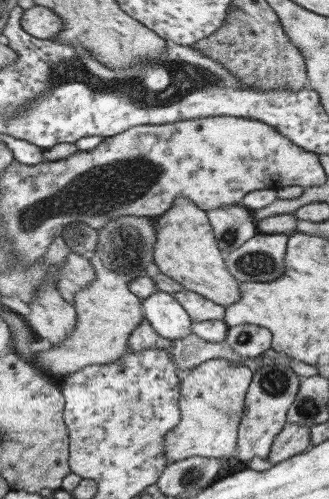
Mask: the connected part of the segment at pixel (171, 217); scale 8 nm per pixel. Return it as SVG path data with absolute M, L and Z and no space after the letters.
M175 199L161 216L153 217L155 243L153 243L154 271L170 277L185 289L227 307L239 299L238 283L229 275L220 250L215 244L211 224L205 212L187 199Z

